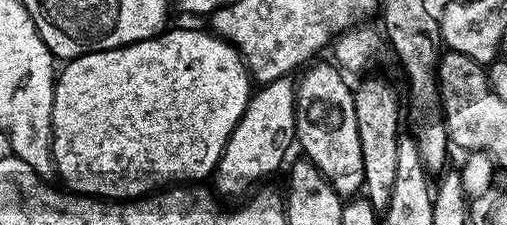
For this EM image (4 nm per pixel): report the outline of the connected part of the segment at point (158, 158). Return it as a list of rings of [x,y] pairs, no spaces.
[[[171,29],[161,36],[151,37],[148,41],[139,41],[133,45],[123,45],[120,49],[100,49],[97,53],[84,53],[81,57],[71,58],[61,73],[59,70],[52,91],[52,164],[55,176],[60,176],[73,194],[97,199],[139,199],[159,190],[161,186],[168,187],[173,183],[200,183],[203,182],[200,181],[203,177],[211,178],[215,174],[216,165],[224,153],[226,143],[248,106],[250,73],[239,52],[227,41],[221,41],[215,33],[203,33],[200,29]]]

